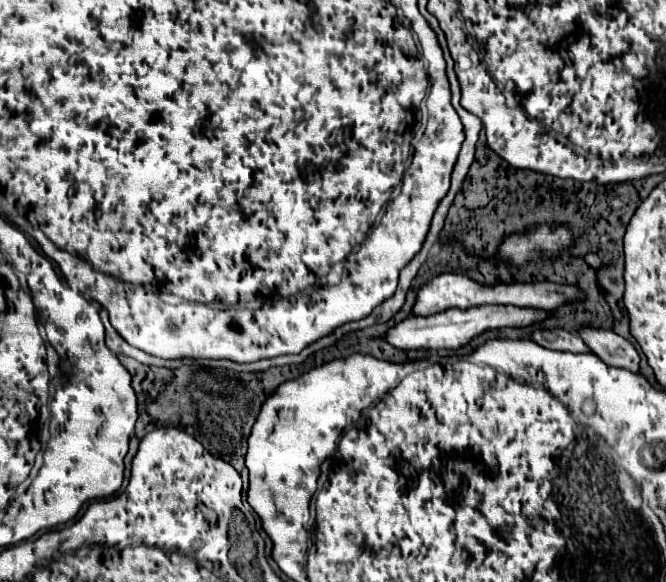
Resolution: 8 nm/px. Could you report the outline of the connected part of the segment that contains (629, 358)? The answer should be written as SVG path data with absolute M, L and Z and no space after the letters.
M582 328L580 336L590 346L590 350L598 358L602 358L608 366L638 372L640 354L626 338L618 336L612 330L596 330L596 328Z

